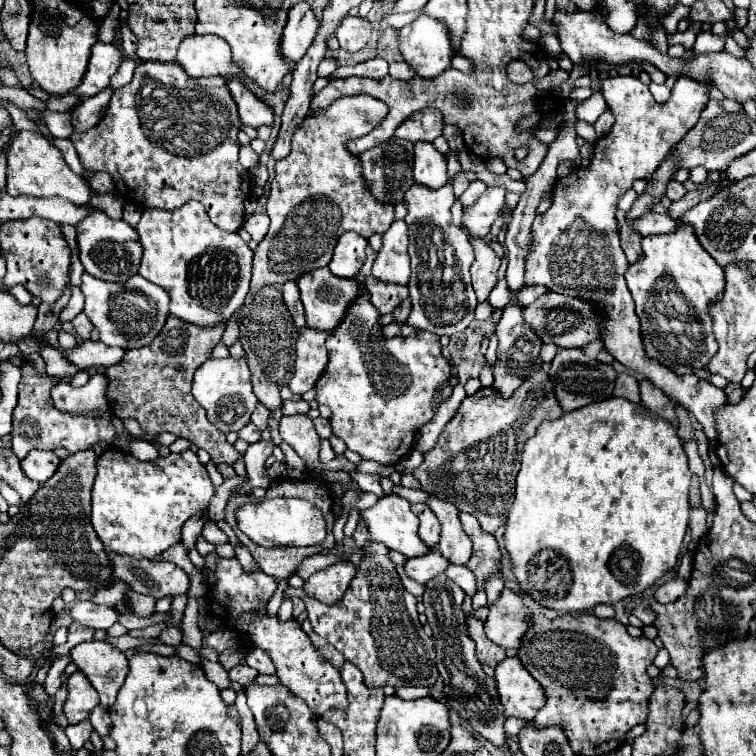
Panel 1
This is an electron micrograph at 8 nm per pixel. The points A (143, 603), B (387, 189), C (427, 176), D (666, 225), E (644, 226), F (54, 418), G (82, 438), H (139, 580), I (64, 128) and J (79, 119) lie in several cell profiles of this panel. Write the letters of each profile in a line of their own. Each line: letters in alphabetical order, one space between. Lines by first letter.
A
B
C
D E
F G
H
I
J

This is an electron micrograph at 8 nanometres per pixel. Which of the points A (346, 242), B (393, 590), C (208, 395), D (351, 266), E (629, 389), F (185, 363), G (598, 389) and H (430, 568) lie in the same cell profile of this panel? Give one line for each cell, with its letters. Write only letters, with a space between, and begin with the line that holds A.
A D
B
C
E
F
G
H

